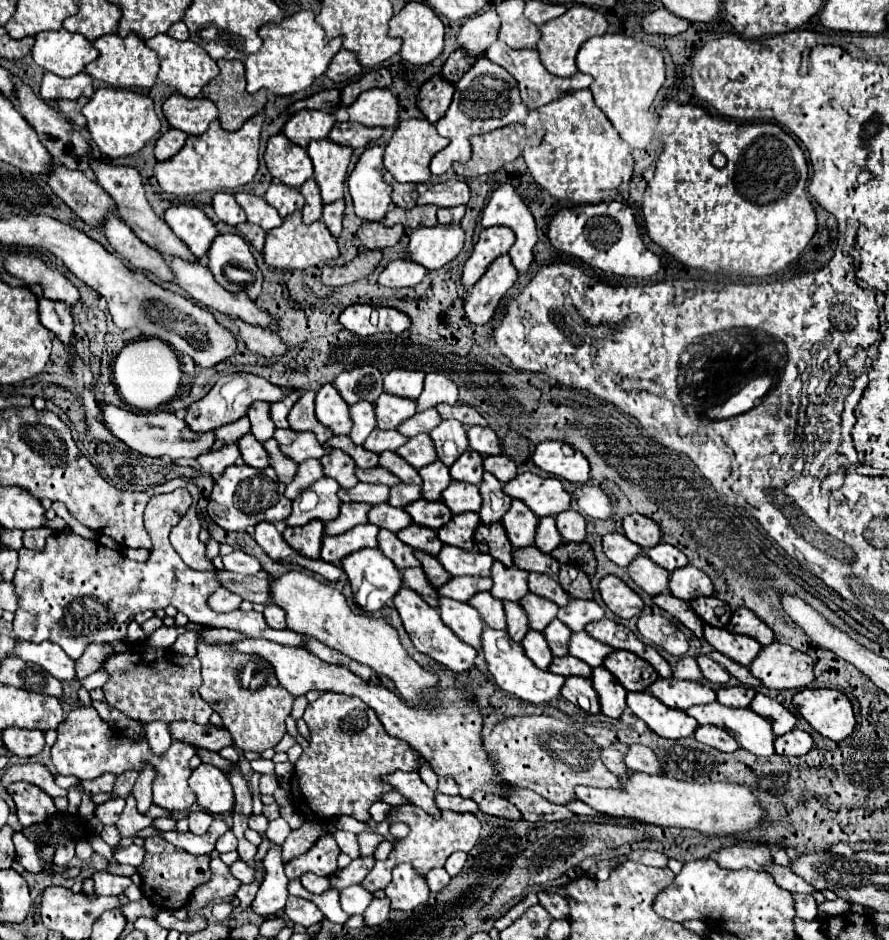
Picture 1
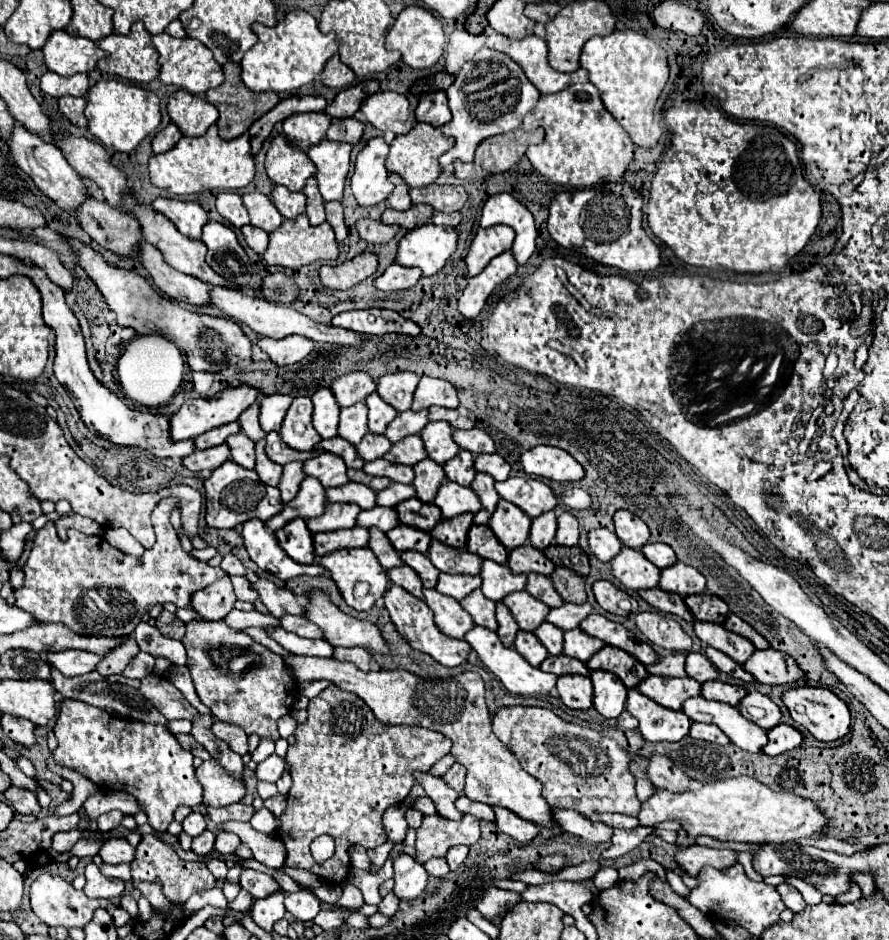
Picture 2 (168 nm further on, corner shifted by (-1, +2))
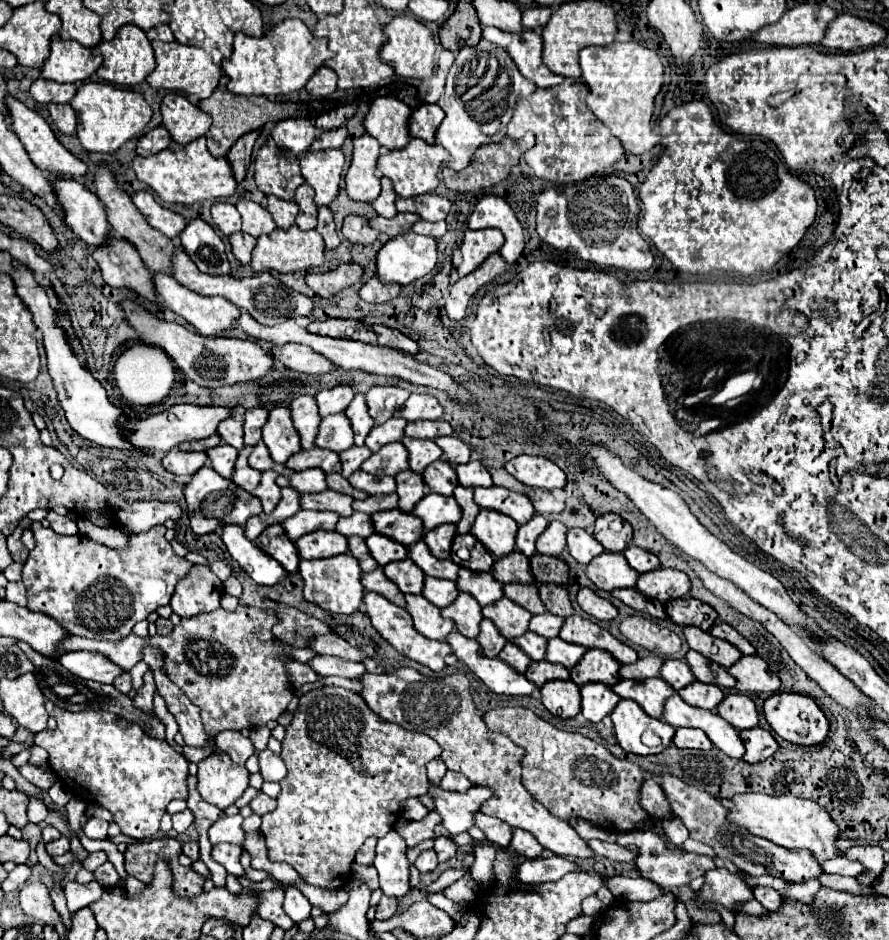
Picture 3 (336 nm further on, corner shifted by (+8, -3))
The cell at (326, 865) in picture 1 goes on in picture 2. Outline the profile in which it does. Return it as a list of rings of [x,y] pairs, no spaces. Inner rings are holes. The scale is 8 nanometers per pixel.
[[[329,685],[315,699],[311,699],[307,711],[309,717],[303,725],[297,727],[297,741],[289,747],[285,757],[291,765],[293,787],[287,795],[287,809],[281,815],[281,833],[277,835],[287,847],[287,867],[307,869],[327,883],[341,883],[349,875],[349,845],[363,845],[367,849],[373,849],[385,843],[387,835],[381,823],[383,811],[391,805],[399,805],[409,795],[413,787],[413,771],[429,771],[441,757],[449,753],[451,741],[437,731],[421,727],[379,725],[373,711],[365,705],[363,699],[353,693],[341,691],[335,685]],[[323,833],[335,839],[335,855],[325,863],[315,863],[309,853],[309,845]]]

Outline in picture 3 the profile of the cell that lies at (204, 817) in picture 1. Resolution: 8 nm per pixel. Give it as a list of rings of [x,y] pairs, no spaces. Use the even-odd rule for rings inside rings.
[[[186,808],[184,812],[174,814],[172,820],[174,820],[174,830],[176,830],[176,832],[184,832],[184,830],[194,822],[194,814],[192,814],[192,810]]]

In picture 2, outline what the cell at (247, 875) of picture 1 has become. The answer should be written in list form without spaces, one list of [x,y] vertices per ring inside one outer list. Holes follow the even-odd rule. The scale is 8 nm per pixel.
[[[243,869],[243,873],[241,873],[241,887],[247,889],[255,899],[267,897],[269,893],[279,889],[277,881],[271,875],[259,873],[255,869]]]

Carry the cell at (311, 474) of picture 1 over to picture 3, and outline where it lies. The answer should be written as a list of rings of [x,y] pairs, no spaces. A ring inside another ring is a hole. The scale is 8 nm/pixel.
[[[272,470],[262,472],[258,488],[250,492],[252,496],[256,496],[262,502],[264,512],[272,512],[276,508],[276,502],[280,500],[280,488],[276,486],[276,478],[278,478],[278,474]]]

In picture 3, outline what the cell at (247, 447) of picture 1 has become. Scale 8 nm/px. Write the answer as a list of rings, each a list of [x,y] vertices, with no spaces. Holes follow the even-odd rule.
[[[220,444],[216,448],[206,450],[210,466],[222,476],[222,478],[230,478],[232,476],[232,464],[236,462],[236,454],[238,450],[228,446],[228,444]]]

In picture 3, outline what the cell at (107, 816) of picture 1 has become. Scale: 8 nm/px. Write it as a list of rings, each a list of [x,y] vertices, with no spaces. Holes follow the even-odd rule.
[[[90,818],[88,824],[84,826],[84,834],[88,838],[98,838],[98,840],[104,840],[108,836],[106,830],[108,830],[108,822],[102,818]]]

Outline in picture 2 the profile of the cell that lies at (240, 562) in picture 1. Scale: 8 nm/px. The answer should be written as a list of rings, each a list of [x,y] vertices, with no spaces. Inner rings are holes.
[[[227,553],[223,555],[223,561],[221,561],[221,569],[227,571],[229,575],[245,575],[245,565],[233,555],[233,553]]]

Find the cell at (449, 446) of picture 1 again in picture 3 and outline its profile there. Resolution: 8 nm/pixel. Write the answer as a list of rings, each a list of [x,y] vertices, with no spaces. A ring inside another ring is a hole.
[[[402,438],[402,444],[408,450],[408,464],[412,472],[422,474],[424,468],[436,462],[442,456],[442,450],[434,444],[434,440],[420,440],[420,438]]]

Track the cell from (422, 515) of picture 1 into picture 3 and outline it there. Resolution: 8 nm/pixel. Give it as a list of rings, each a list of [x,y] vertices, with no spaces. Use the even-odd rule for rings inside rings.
[[[394,508],[388,512],[376,512],[370,520],[378,534],[384,534],[404,546],[410,546],[422,538],[422,524],[414,514],[404,514]]]

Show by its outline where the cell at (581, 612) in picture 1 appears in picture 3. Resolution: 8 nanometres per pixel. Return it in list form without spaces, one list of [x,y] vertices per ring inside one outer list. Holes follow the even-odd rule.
[[[544,612],[544,614],[540,614],[540,616],[532,616],[528,630],[530,630],[530,632],[536,632],[536,634],[540,634],[540,636],[544,636],[544,638],[548,640],[548,638],[558,636],[562,622],[564,622],[564,618],[554,616],[554,614],[550,614],[550,612]]]

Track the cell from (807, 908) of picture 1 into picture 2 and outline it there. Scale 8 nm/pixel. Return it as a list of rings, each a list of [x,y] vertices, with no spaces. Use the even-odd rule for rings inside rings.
[[[783,883],[783,885],[779,885],[779,887],[777,887],[777,891],[781,893],[783,903],[785,903],[793,913],[801,913],[801,911],[807,907],[807,903],[803,901],[801,893],[797,893],[797,889],[795,889],[793,885]]]

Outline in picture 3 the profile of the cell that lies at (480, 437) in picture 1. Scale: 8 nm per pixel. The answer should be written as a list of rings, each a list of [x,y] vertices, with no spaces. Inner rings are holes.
[[[448,436],[448,438],[436,438],[434,442],[442,448],[446,462],[450,462],[452,466],[466,464],[470,460],[470,448],[460,438]]]

